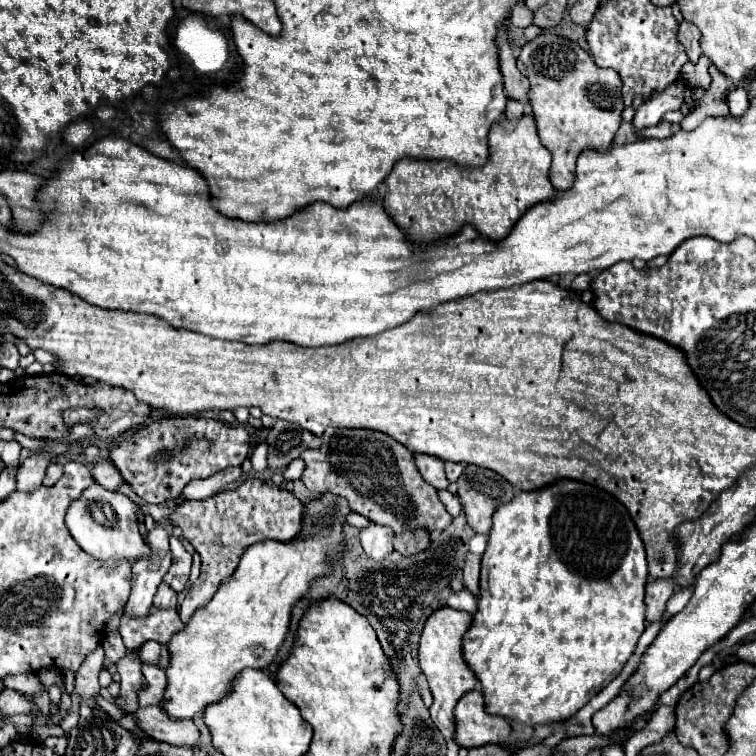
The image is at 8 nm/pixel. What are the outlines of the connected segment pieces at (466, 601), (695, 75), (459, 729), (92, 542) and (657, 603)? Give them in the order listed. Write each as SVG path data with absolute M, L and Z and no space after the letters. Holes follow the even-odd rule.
M460 590L460 592L452 592L448 598L448 606L456 608L456 610L464 610L468 614L474 614L478 608L478 600L470 590Z
M701 56L696 64L688 61L681 69L681 78L692 87L702 87L707 90L712 82L708 68L711 62L708 57ZM683 73L687 76L683 76Z
M472 690L468 694L464 694L456 708L454 708L454 724L456 724L456 732L454 732L454 740L458 746L462 748L480 748L486 744L502 744L508 736L510 736L510 724L506 718L502 716L492 716L484 710L484 696L480 690Z
M92 484L88 486L82 496L70 504L66 512L66 528L70 530L72 538L82 546L84 552L92 554L100 560L130 560L142 558L148 554L148 546L138 532L138 518L136 518L136 504L122 492L106 492L104 488Z
M660 578L660 580L648 580L646 582L646 620L656 622L662 618L666 602L674 594L674 582L670 578Z

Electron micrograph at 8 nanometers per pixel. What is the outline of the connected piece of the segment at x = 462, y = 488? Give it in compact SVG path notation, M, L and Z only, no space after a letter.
M466 466L458 482L458 494L464 504L468 526L474 532L488 534L494 510L510 502L514 492L514 486L500 474L478 466Z

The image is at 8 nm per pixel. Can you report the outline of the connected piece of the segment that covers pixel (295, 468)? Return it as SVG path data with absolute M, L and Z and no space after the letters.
M296 460L296 462L290 462L290 464L288 464L288 468L284 470L282 476L284 476L288 482L292 482L292 480L298 480L298 478L300 478L302 470L304 470L304 462Z

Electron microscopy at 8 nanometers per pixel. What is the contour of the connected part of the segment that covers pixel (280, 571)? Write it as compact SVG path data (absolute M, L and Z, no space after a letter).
M322 494L320 500L306 502L304 526L296 542L264 540L250 546L228 582L220 582L214 598L196 610L188 624L166 644L170 664L166 672L166 690L162 710L174 720L190 720L208 704L218 702L232 678L242 668L266 668L286 638L290 610L308 592L308 584L328 574L328 558L340 556L342 522L348 514L348 502Z

